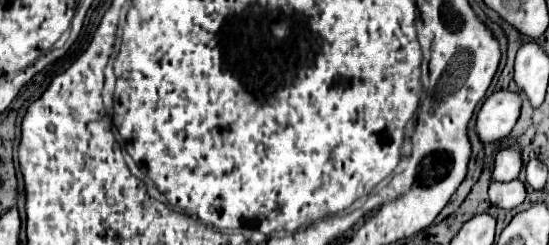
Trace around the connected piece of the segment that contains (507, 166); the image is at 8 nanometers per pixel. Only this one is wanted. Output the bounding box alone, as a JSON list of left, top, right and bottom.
[493,145,523,181]

